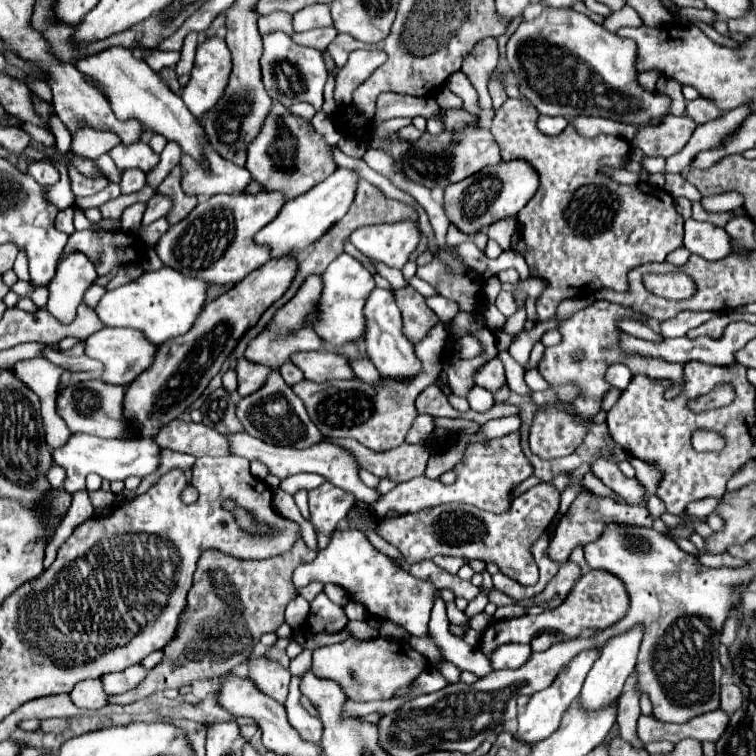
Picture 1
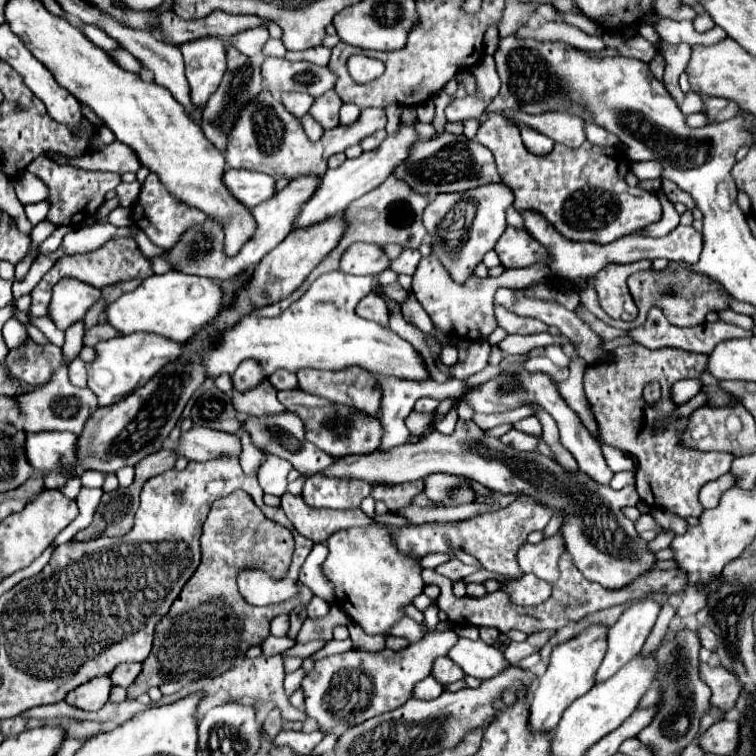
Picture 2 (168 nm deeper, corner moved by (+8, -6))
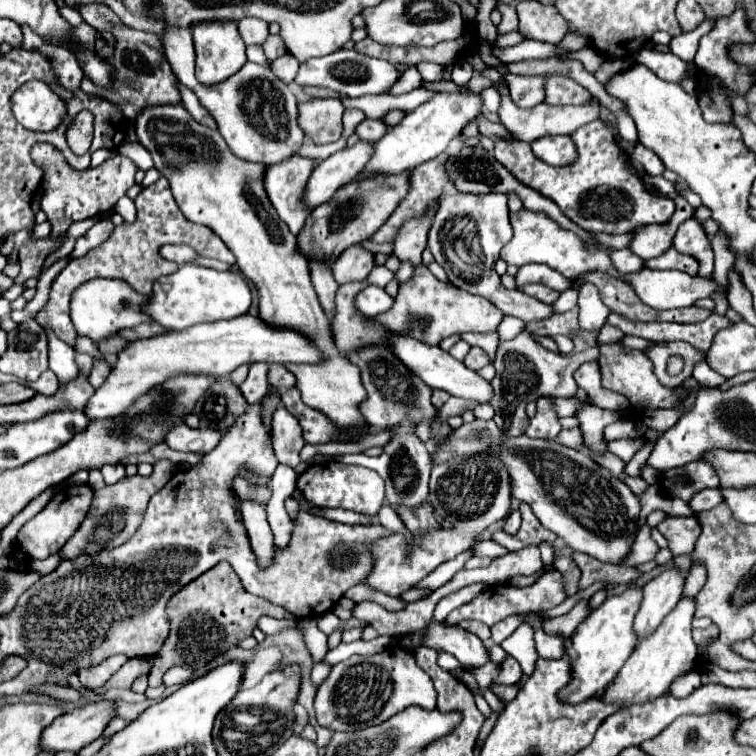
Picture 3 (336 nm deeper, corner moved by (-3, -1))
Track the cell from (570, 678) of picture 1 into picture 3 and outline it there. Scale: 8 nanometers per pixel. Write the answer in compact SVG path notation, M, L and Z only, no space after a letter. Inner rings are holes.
M629 586L621 594L613 594L607 598L599 608L595 608L575 630L575 634L567 640L567 656L571 660L573 678L569 686L565 686L559 696L565 702L579 704L587 700L589 696L597 696L603 692L607 682L615 678L615 674L621 670L623 662L629 658L629 654L637 646L637 634L633 630L635 614L641 606L643 590L639 586Z

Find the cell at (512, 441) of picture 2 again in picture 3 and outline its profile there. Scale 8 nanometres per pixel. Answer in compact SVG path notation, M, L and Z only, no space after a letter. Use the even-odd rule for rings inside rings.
M539 398L537 412L531 418L531 426L527 428L527 436L553 440L559 432L561 432L561 424L553 406L553 398Z

